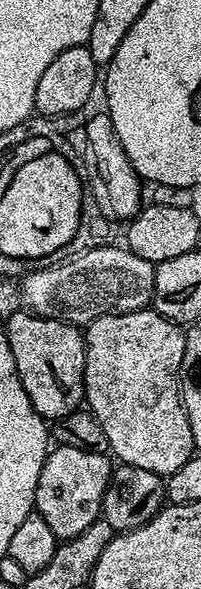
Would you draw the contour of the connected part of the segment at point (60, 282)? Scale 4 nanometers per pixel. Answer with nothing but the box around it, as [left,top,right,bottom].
[19,244,155,328]

